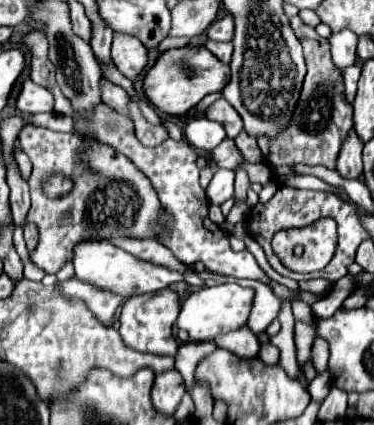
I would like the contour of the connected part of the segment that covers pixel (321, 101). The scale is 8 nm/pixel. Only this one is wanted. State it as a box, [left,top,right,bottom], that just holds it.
[258,17,352,179]

